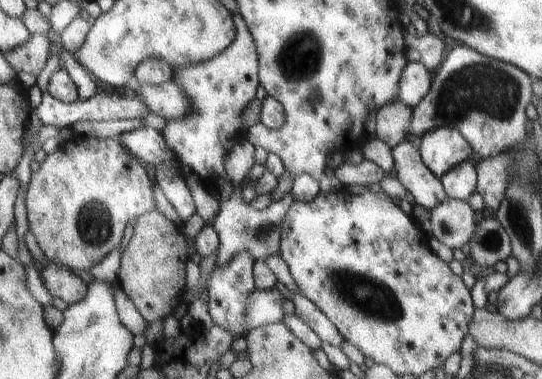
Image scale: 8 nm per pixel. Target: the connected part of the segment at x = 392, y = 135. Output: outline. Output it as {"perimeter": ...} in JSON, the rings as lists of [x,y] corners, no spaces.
{"perimeter":[[[400,101],[380,107],[373,119],[372,137],[384,141],[389,147],[397,147],[410,132],[412,111]]]}

